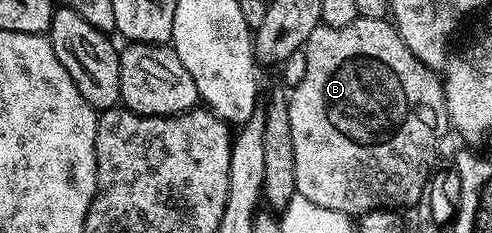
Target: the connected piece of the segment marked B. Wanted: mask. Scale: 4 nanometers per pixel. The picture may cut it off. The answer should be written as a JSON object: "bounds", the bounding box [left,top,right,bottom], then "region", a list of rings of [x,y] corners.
{"bounds":[288,17,450,216],"region":[[[358,17],[340,28],[319,24],[312,36],[308,36],[304,49],[307,56],[304,78],[288,94],[288,120],[292,124],[292,152],[296,156],[297,193],[312,200],[312,204],[320,204],[320,208],[332,208],[351,216],[361,216],[369,210],[399,208],[398,206],[414,208],[420,200],[422,190],[428,186],[428,175],[431,173],[430,157],[450,126],[450,118],[446,114],[446,97],[439,75],[410,51],[408,44],[404,44],[400,32],[394,27],[393,21],[386,18]]]}

